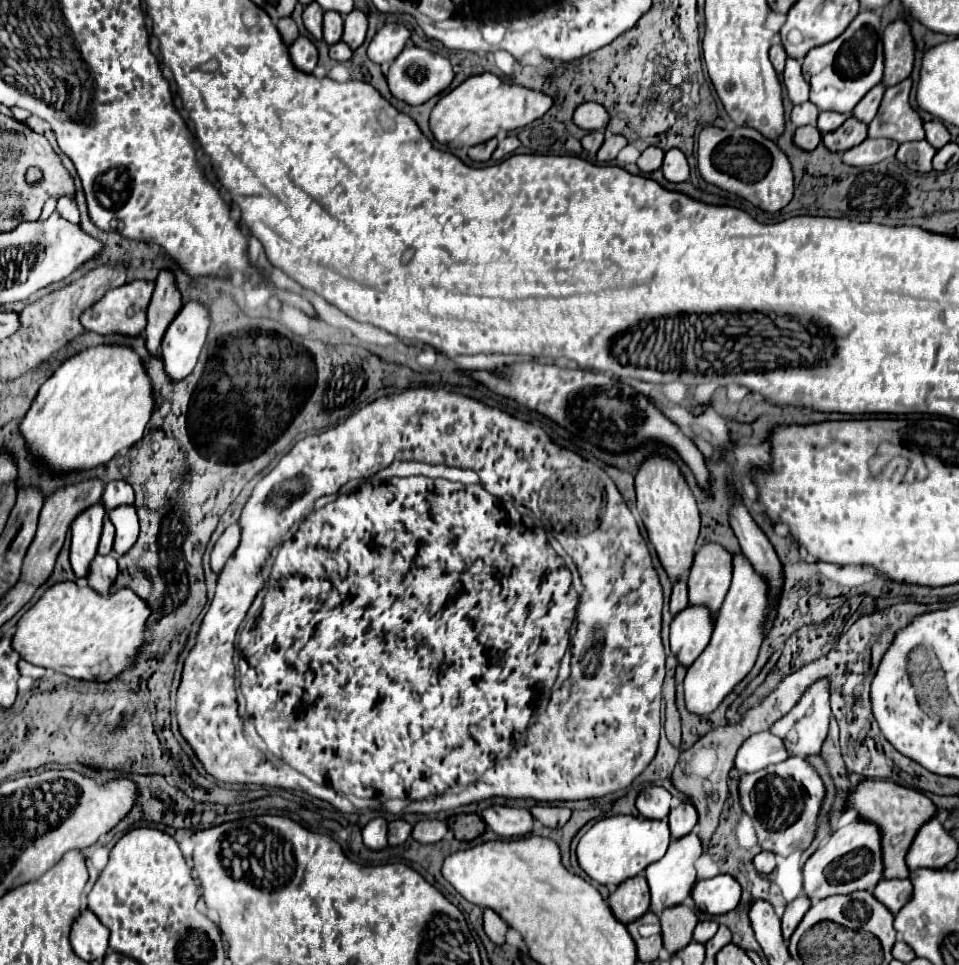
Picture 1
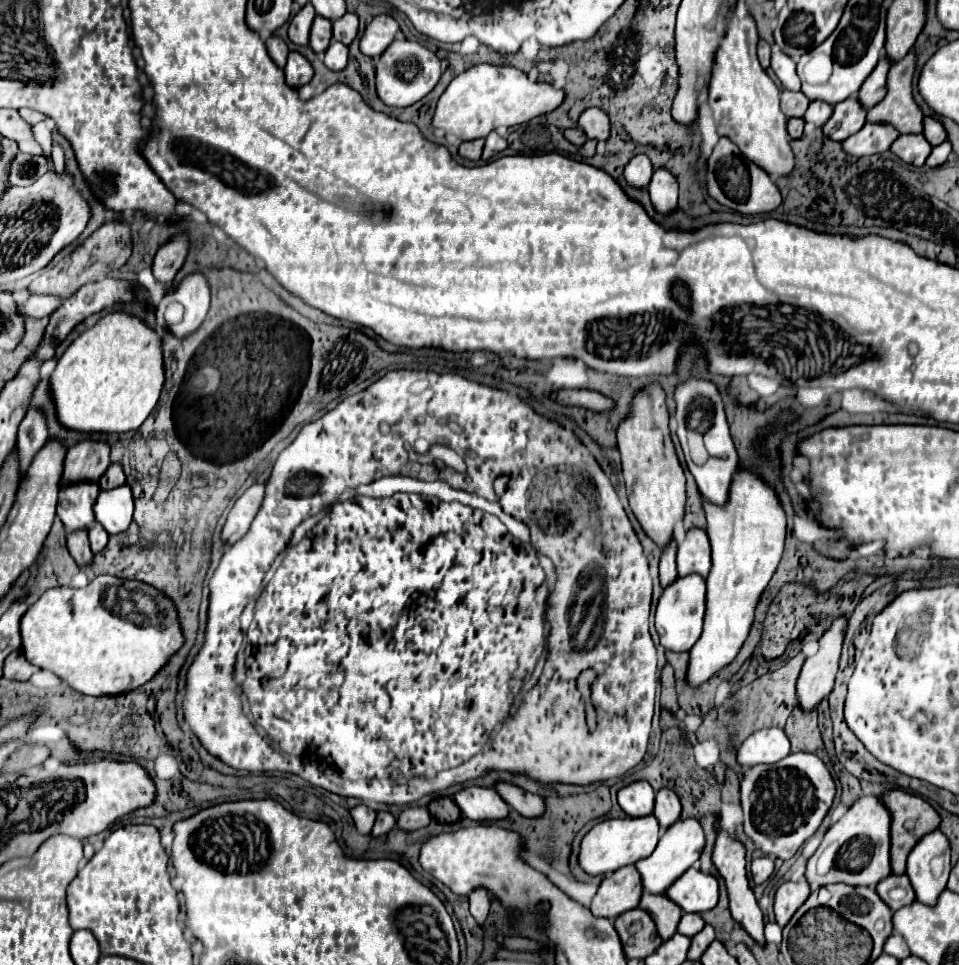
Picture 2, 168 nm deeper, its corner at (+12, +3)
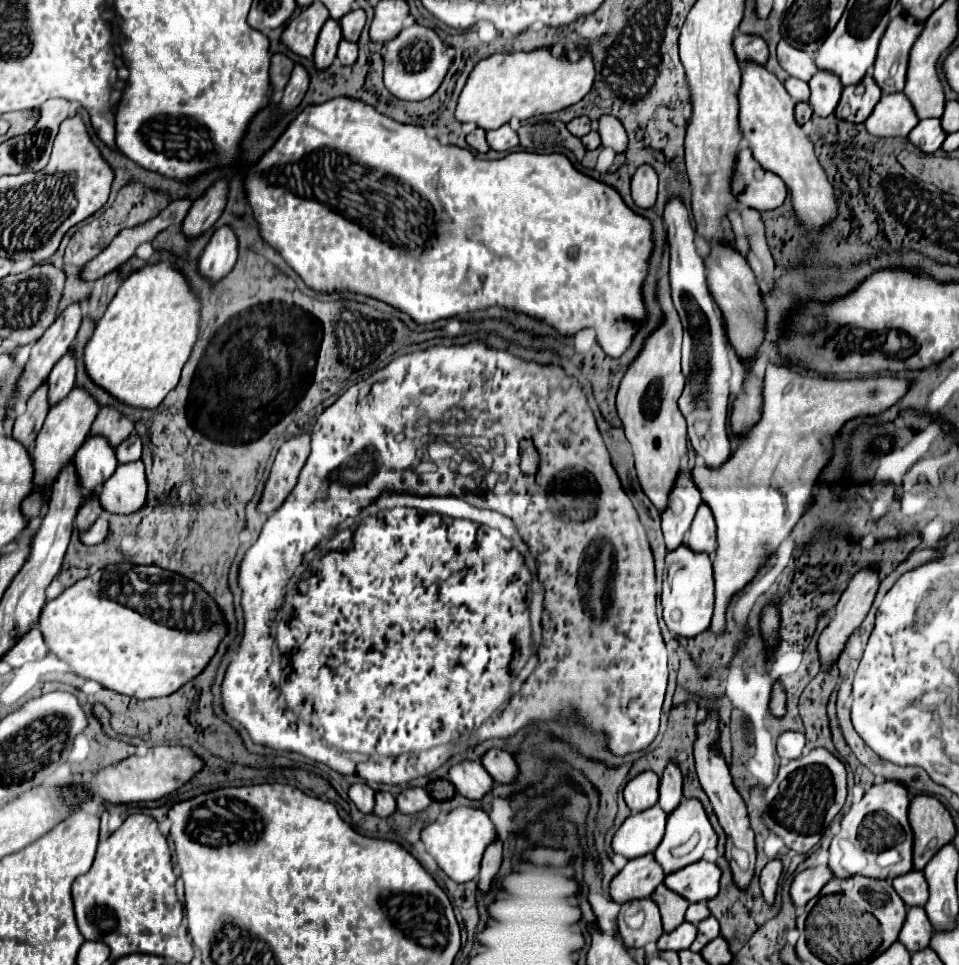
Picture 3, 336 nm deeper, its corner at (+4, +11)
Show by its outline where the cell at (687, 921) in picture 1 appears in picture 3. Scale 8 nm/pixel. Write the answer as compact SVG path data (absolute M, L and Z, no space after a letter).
M660 884L652 892L652 900L660 908L664 932L672 932L672 930L676 930L684 922L684 912L686 912L686 908L688 908L690 902L684 900L680 894L676 894L670 888L666 888L664 884Z

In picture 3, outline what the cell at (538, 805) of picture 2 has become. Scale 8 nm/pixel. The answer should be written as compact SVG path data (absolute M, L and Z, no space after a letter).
M488 750L482 756L482 766L500 784L512 784L520 774L514 758L504 750Z

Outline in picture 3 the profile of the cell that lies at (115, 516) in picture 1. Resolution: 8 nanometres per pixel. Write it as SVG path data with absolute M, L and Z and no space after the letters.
M120 464L100 490L100 506L108 514L132 514L146 504L144 464Z

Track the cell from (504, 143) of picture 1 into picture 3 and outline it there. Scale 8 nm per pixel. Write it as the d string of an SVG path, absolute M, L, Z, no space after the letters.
M504 124L498 130L488 130L486 138L488 138L488 144L492 150L506 152L506 150L514 150L518 146L518 134L508 124Z

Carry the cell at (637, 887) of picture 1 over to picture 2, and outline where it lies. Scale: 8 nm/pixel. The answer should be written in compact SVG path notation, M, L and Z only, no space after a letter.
M636 866L620 868L612 876L604 878L594 900L592 914L602 918L616 918L638 906L642 896L642 878Z

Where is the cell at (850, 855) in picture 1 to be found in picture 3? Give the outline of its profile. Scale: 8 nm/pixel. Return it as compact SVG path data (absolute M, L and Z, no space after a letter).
M882 782L874 784L858 804L852 804L852 808L842 818L840 834L836 834L830 844L828 868L832 870L832 876L848 878L860 874L868 878L880 878L880 870L886 868L886 864L882 866L878 858L890 848L898 850L898 862L912 860L912 830L908 824L908 802L910 798L902 784Z

